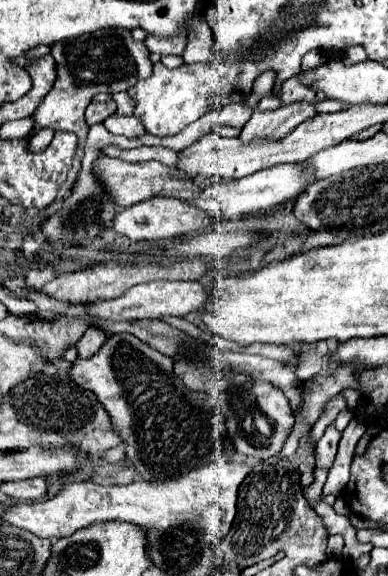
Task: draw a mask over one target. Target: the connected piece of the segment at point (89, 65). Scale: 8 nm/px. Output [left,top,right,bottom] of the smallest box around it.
[30,28,152,144]

